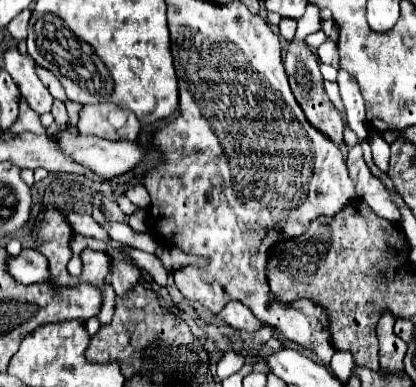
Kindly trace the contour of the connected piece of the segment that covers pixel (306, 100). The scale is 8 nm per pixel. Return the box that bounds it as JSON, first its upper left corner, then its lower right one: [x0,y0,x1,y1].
[283,41,343,145]

